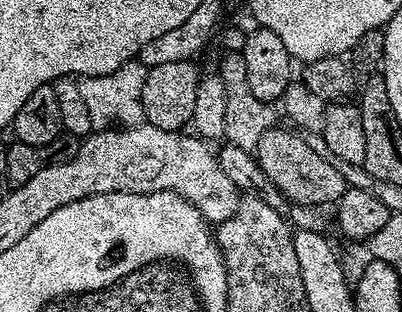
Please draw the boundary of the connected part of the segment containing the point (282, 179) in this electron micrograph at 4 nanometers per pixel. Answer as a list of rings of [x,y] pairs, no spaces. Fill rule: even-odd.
[[[273,126],[270,130],[266,130],[266,134],[262,134],[262,138],[258,138],[254,155],[266,178],[272,180],[274,186],[283,194],[285,201],[334,206],[342,198],[346,187],[342,174],[338,174],[328,156],[310,150],[303,135],[292,132],[287,132],[280,126]]]

